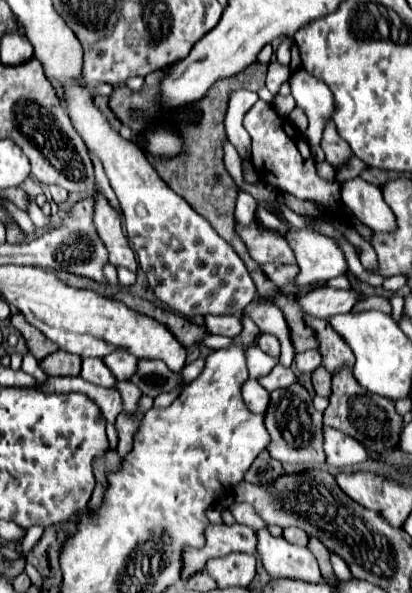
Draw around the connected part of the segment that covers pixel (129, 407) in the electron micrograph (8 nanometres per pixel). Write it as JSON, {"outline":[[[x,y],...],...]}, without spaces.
{"outline":[[[122,381],[122,383],[116,383],[116,389],[120,391],[120,395],[122,395],[122,401],[124,401],[124,411],[128,411],[128,413],[132,413],[134,409],[136,409],[136,405],[138,405],[138,399],[140,399],[140,389],[134,385],[134,383],[130,383],[130,381]]]}

